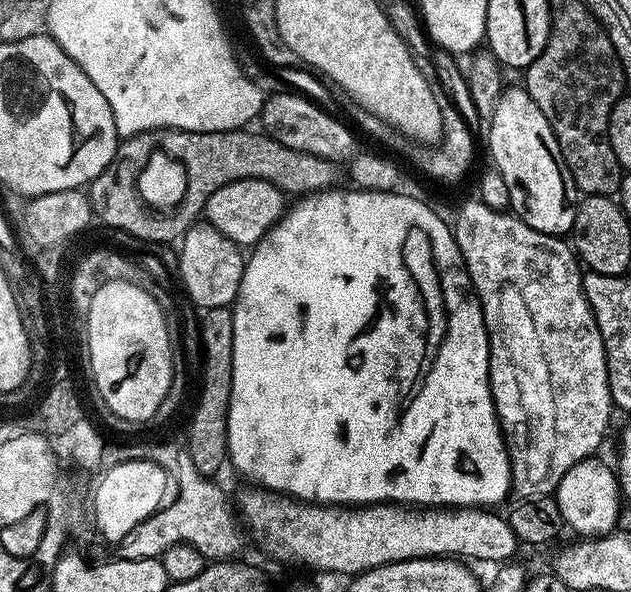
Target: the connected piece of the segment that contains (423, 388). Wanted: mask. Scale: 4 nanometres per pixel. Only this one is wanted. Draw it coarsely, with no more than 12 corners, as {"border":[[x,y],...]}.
{"border":[[300,198],[233,302],[227,461],[326,507],[497,507],[452,228]]}

